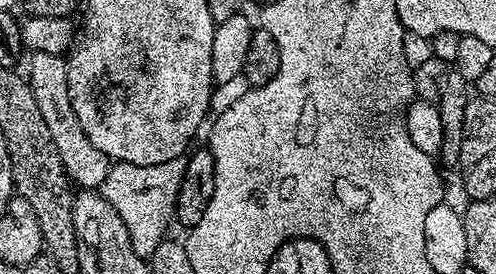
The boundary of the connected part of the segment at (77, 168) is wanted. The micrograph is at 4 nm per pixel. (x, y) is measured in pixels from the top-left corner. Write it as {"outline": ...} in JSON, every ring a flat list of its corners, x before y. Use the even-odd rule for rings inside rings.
{"outline":[[31,52,31,61,27,64,25,79,33,90,33,98,37,98,37,107,45,118,49,135,53,138,53,146,57,146,57,154,61,154,61,162,67,171,72,185,83,190,97,190,105,182,112,161,107,159,89,138,85,138,85,130,81,130,81,122,77,122,77,114,73,114,73,102,69,102,69,74,67,61,63,56,54,56,44,52]]}

